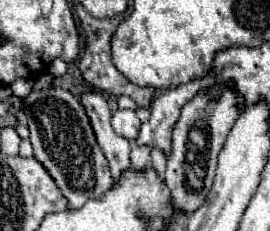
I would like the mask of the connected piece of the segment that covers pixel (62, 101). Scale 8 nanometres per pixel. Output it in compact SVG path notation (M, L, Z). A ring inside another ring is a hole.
M63 88L31 92L23 100L23 112L29 118L29 140L33 144L35 158L53 176L53 180L69 200L71 208L81 208L81 204L91 198L103 196L103 192L111 188L113 178L109 174L109 164L97 146L89 118L77 96Z

